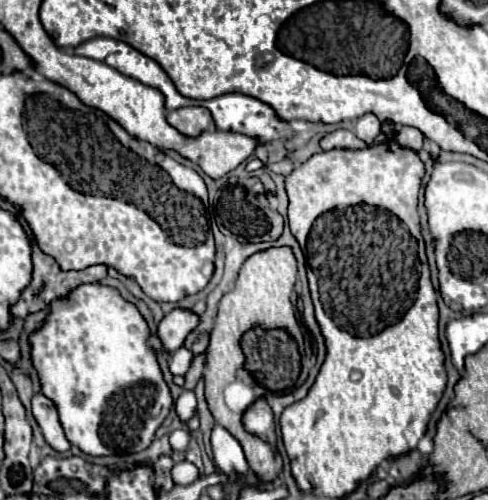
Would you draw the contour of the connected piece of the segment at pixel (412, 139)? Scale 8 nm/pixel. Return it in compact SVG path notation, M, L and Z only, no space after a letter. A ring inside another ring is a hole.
M399 126L397 130L399 130L399 134L397 134L395 140L397 140L401 146L411 148L411 150L415 150L415 152L421 150L421 146L423 146L423 134L421 134L417 128Z

